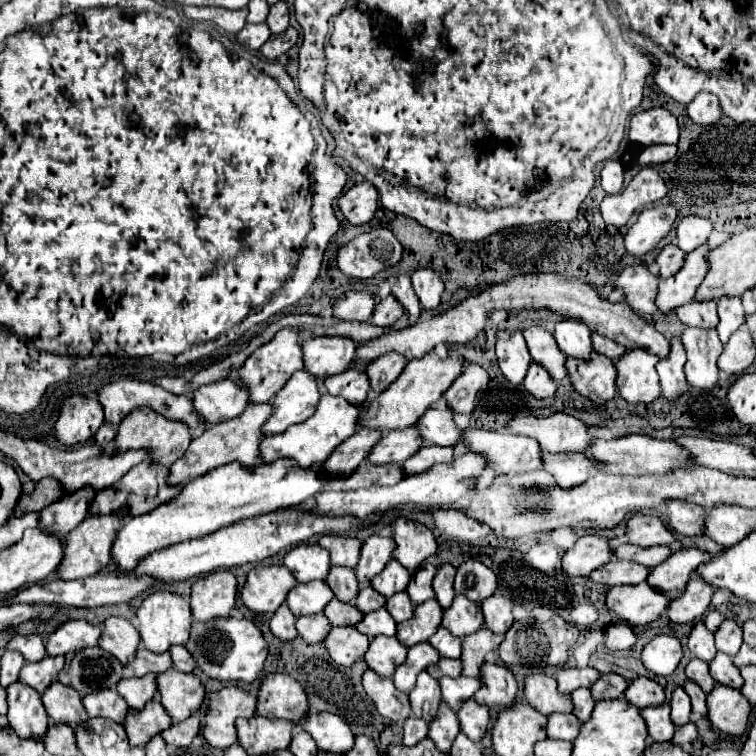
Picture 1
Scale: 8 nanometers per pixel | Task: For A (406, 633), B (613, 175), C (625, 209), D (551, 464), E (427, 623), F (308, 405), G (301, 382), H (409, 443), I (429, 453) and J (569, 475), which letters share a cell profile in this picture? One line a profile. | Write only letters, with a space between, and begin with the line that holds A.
A E
B
C
D J
F G
H
I

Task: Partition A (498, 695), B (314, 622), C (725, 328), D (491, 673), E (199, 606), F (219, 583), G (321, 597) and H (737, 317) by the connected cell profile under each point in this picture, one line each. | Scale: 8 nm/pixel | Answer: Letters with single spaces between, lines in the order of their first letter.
A D
B
C H
E F
G

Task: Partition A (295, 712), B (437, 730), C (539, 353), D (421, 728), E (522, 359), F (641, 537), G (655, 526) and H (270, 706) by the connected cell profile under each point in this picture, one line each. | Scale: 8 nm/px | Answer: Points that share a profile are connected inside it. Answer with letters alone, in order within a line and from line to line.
A H
B
C
D
E
F G

